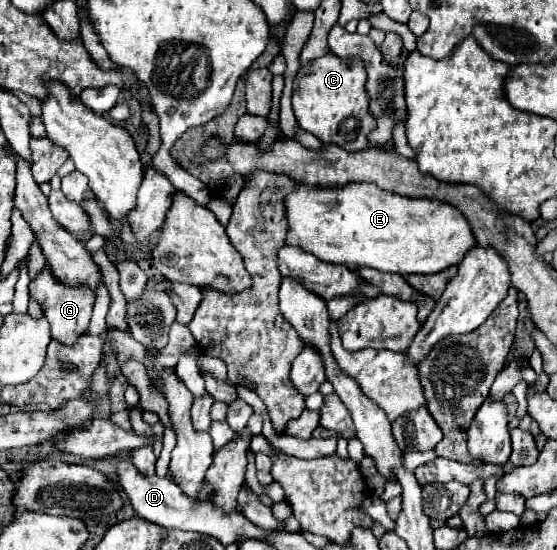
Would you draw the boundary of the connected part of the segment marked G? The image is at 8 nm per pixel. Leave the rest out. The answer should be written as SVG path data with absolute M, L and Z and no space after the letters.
M49 267L35 277L35 281L31 281L29 285L29 295L33 299L37 299L41 305L45 305L45 317L51 323L51 333L53 337L63 343L63 345L73 345L77 341L77 337L81 337L83 333L87 333L89 329L89 321L91 321L91 313L93 313L93 293L87 287L63 287L49 271Z

